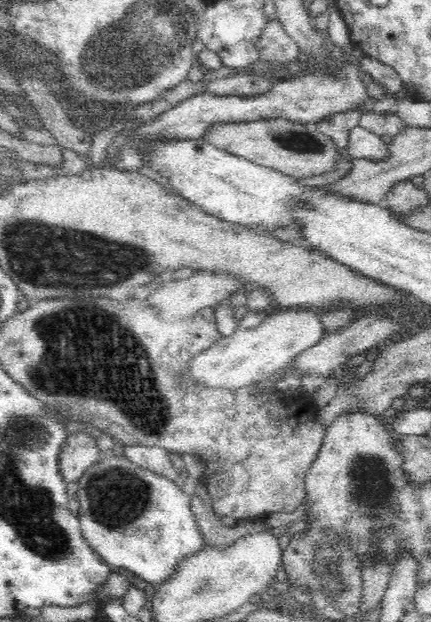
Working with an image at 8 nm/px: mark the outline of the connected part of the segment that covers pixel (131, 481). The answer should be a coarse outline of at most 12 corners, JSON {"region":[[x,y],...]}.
{"region":[[126,457],[78,482],[80,529],[157,587],[204,548],[190,496]]}

